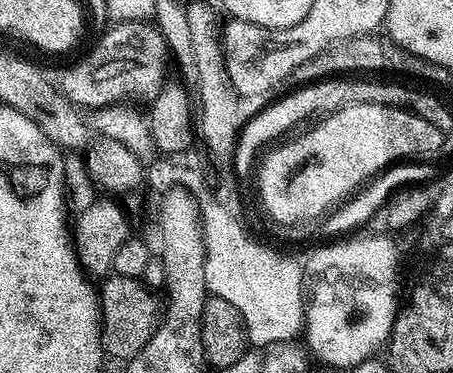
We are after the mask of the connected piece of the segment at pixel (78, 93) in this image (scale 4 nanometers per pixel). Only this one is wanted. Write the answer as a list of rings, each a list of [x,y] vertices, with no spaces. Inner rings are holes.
[[[121,20],[98,40],[97,44],[79,62],[50,71],[50,83],[63,93],[74,106],[103,110],[121,101],[152,102],[165,88],[170,48],[157,27],[145,20]]]

